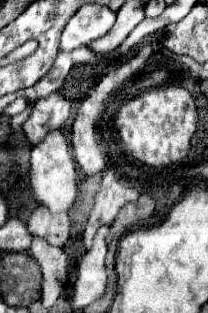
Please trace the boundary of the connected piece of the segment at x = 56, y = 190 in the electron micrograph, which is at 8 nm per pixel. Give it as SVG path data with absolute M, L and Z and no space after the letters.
M63 128L49 130L45 140L31 148L31 190L37 202L45 204L53 212L69 210L77 198L77 164L71 158L71 144L65 138Z

